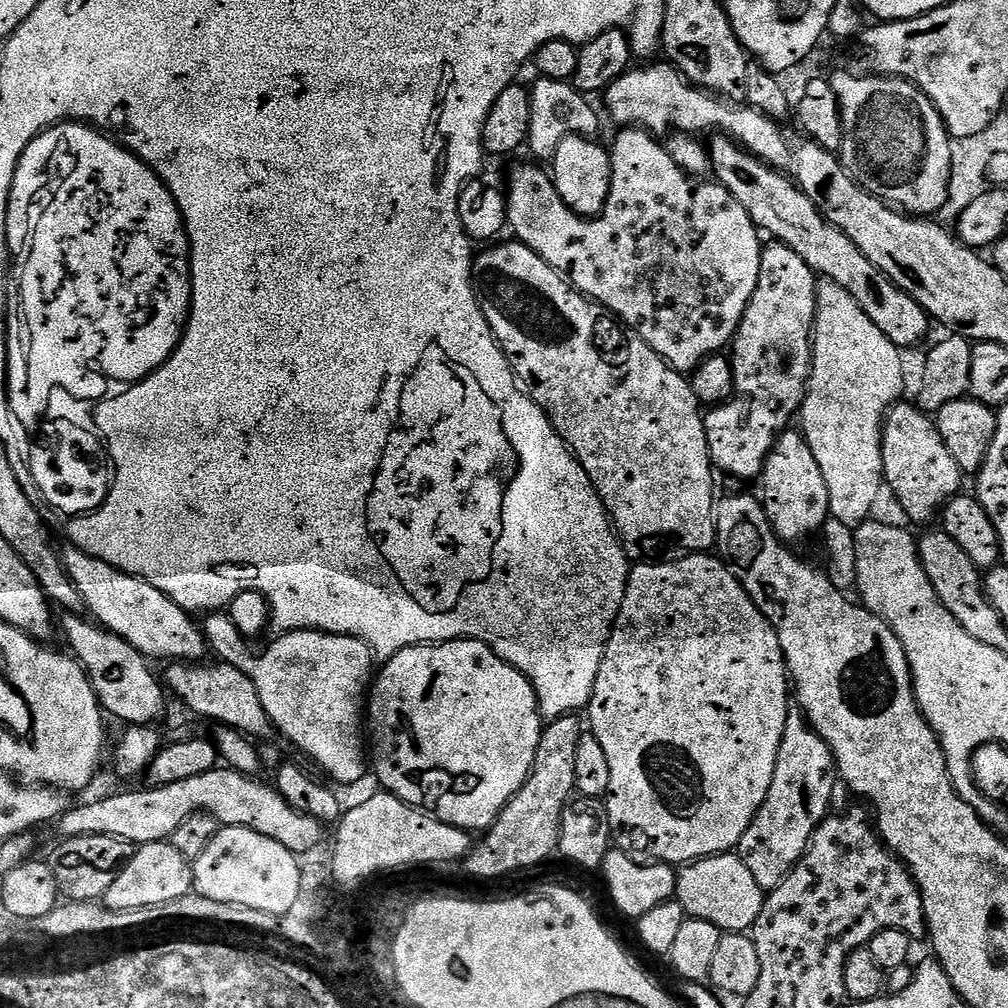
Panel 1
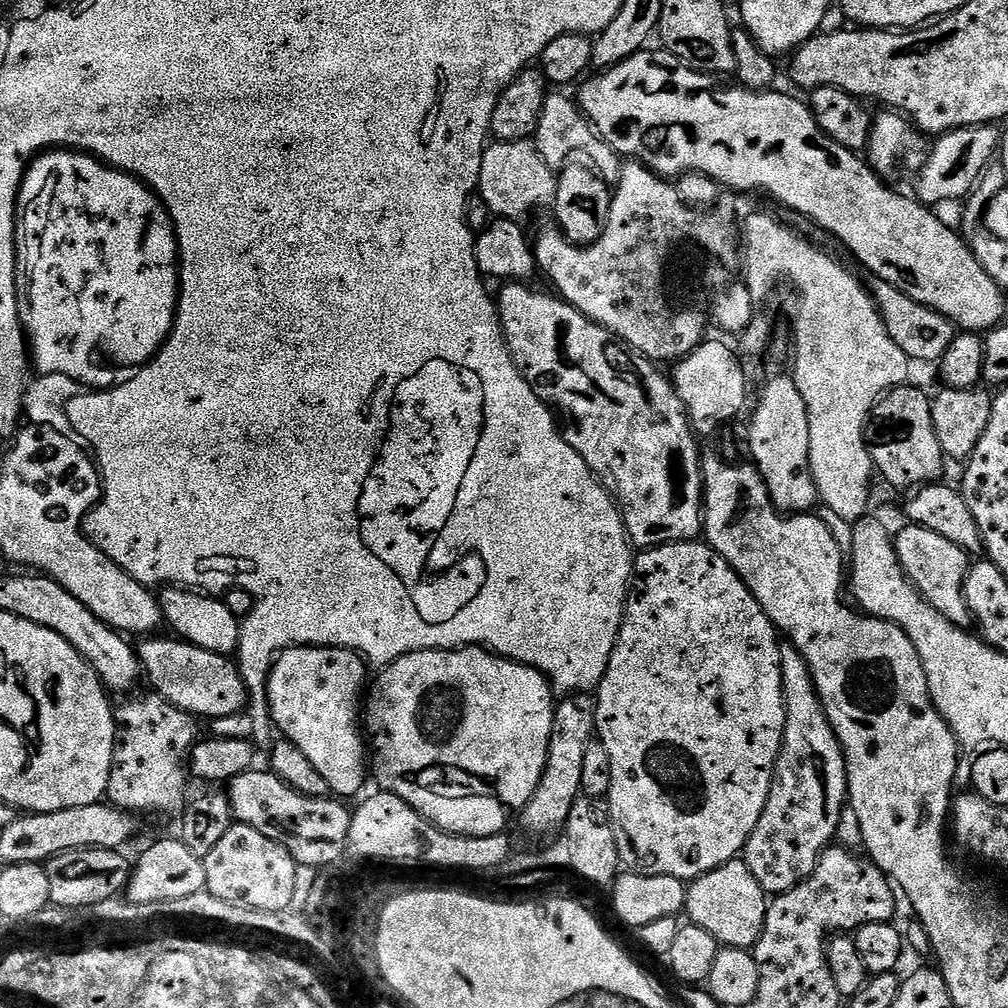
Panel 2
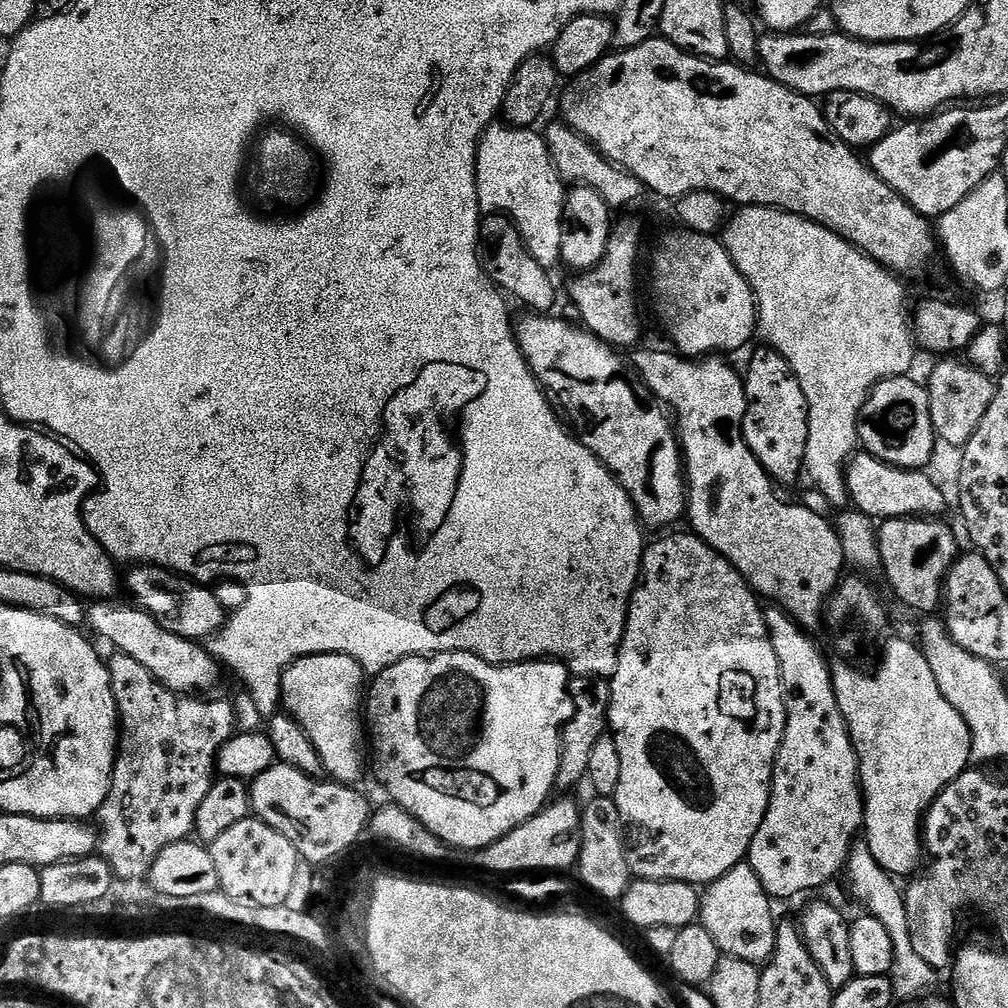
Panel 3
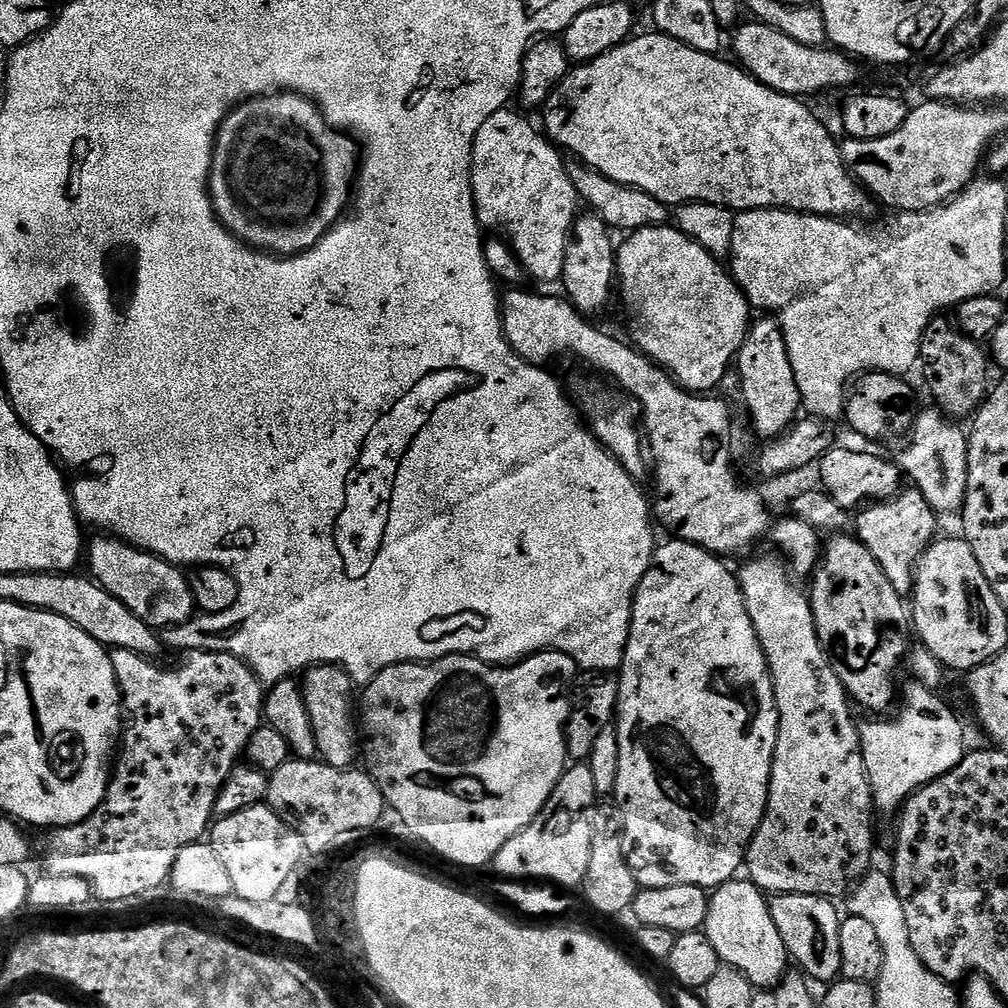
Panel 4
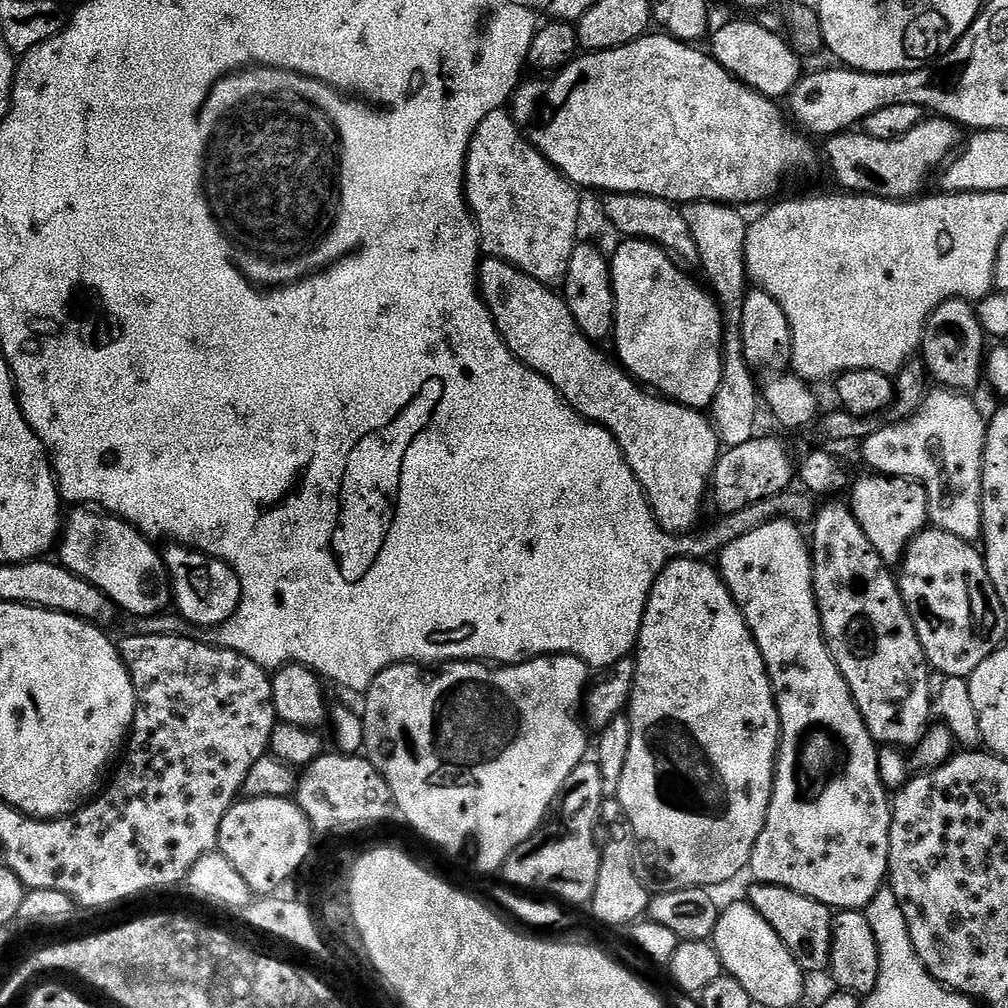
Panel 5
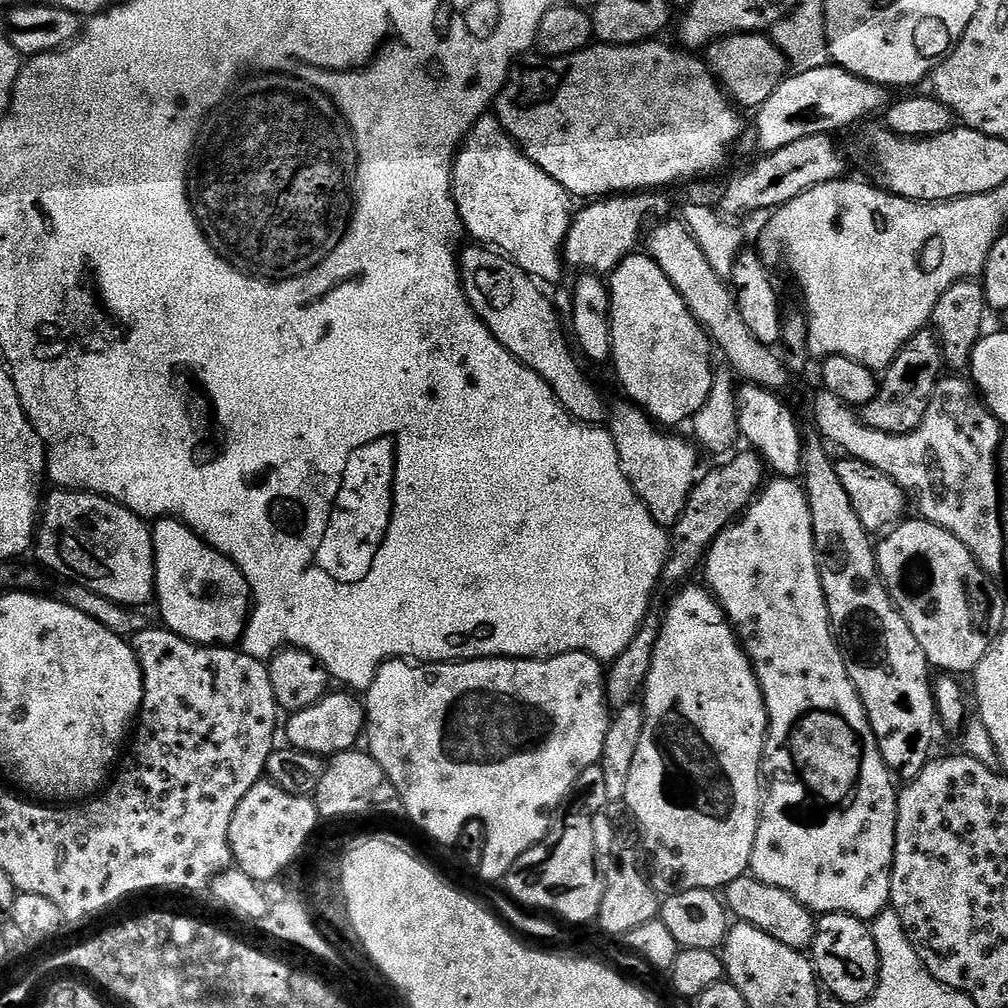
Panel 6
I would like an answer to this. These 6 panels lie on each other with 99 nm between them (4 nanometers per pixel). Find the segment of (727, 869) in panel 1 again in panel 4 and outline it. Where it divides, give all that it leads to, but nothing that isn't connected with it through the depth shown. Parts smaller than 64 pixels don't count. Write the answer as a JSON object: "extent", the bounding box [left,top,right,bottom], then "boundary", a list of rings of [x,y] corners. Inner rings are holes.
{"extent":[703,878,790,990],"boundary":[[[733,878],[720,885],[709,895],[708,913],[703,933],[710,946],[718,950],[718,958],[729,968],[736,968],[751,982],[753,989],[767,990],[776,987],[790,968],[790,957],[770,918],[769,897],[751,879]]]}

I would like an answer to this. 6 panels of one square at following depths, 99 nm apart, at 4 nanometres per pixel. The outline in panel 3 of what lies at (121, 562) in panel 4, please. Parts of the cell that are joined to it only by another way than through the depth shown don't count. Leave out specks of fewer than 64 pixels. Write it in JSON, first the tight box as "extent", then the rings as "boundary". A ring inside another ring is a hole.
{"extent":[128,565,228,642],"boundary":[[[137,565],[129,572],[128,588],[136,598],[135,603],[150,613],[163,629],[187,640],[202,642],[224,627],[228,613],[209,587],[156,565]]]}

